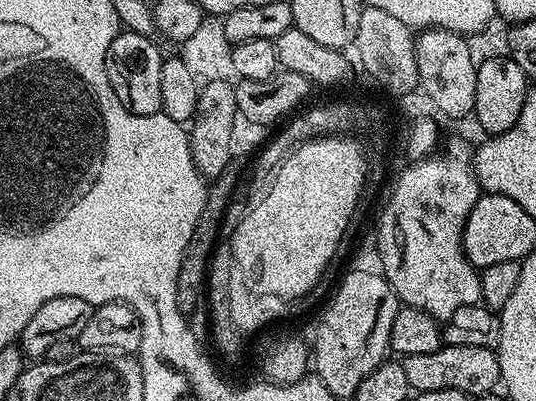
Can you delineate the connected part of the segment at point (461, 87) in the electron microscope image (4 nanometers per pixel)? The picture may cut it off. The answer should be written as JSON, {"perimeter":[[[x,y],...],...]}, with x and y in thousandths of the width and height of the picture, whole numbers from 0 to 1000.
{"perimeter":[[[808,70],[785,75],[772,107],[785,229],[795,229],[797,247],[832,292],[875,294],[884,279],[892,162],[869,102],[875,100],[860,82]]]}

